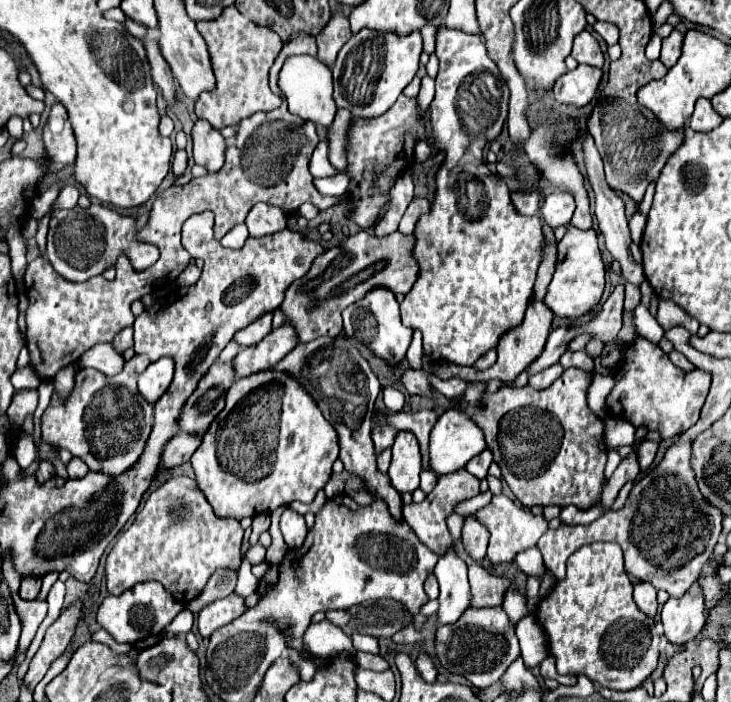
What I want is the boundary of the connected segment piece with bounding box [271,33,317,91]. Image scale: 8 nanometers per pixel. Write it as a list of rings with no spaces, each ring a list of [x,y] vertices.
[[[297,33],[291,37],[291,41],[287,45],[283,45],[281,53],[277,55],[273,67],[271,67],[271,91],[279,91],[279,85],[277,85],[277,77],[279,77],[279,71],[281,71],[281,65],[283,61],[289,57],[289,55],[297,55],[297,53],[307,53],[307,55],[313,55],[317,53],[317,45],[315,45],[315,39],[305,35],[305,33]]]

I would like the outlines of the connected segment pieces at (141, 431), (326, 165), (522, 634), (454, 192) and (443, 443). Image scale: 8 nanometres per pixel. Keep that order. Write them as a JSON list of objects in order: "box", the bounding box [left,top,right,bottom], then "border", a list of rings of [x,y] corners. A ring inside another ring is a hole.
[{"box":[41,355,153,475],"border":[[[135,355],[121,373],[107,377],[97,369],[79,369],[69,401],[51,399],[41,417],[41,439],[55,449],[67,449],[79,457],[91,471],[105,475],[121,475],[133,465],[145,445],[153,427],[153,405],[137,391],[137,377],[149,365],[147,357]]]},{"box":[309,141,337,177],"border":[[[321,141],[315,151],[313,151],[313,157],[311,157],[311,163],[309,163],[309,171],[313,177],[331,177],[337,173],[337,169],[329,163],[329,145],[325,141]]]},{"box":[515,615,549,667],"border":[[[527,615],[517,623],[515,631],[525,667],[539,665],[549,655],[545,653],[545,635],[541,633],[541,625],[537,625],[537,621],[533,621],[531,615]]]},{"box":[401,27,545,374],"border":[[[441,27],[435,35],[435,55],[439,59],[439,73],[435,77],[435,99],[429,107],[431,147],[445,153],[445,161],[435,175],[435,199],[431,211],[421,215],[415,225],[415,239],[419,245],[413,257],[419,261],[417,281],[401,303],[401,321],[423,333],[423,370],[433,374],[433,366],[441,360],[459,366],[473,363],[487,351],[497,347],[505,329],[523,321],[523,313],[533,295],[533,283],[543,259],[545,233],[537,215],[525,217],[517,213],[511,203],[509,187],[501,177],[493,175],[483,163],[483,151],[493,143],[507,117],[509,89],[497,69],[487,57],[479,35],[463,33],[459,29]]]},{"box":[429,411,485,475],"border":[[[445,411],[429,435],[429,469],[443,475],[453,473],[485,449],[481,431],[465,413]]]}]

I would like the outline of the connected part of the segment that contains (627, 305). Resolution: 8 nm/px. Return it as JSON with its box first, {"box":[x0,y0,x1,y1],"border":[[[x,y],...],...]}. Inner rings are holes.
{"box":[623,283,641,313],"border":[[[626,283],[623,311],[625,311],[625,313],[631,313],[631,311],[633,311],[633,309],[639,305],[639,301],[641,301],[639,287],[635,287],[635,285],[631,283]]]}

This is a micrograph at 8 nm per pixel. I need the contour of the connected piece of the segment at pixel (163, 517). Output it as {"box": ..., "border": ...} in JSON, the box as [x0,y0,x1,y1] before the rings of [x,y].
{"box":[107,477,243,605],"border":[[[173,477],[145,499],[133,525],[107,555],[107,591],[111,595],[121,595],[135,583],[153,579],[177,601],[187,605],[201,593],[217,569],[239,569],[241,545],[243,529],[239,521],[217,517],[193,479]]]}

